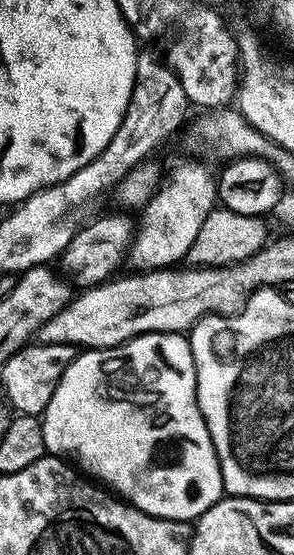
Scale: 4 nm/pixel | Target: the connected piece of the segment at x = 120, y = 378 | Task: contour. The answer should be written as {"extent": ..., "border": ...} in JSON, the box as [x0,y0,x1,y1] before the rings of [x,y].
{"extent":[41,332,224,522],"border":[[[149,332],[143,336],[132,338],[115,348],[91,348],[79,351],[77,358],[72,362],[72,366],[68,366],[68,370],[64,370],[64,374],[52,394],[52,398],[46,403],[41,422],[44,438],[46,439],[46,451],[49,455],[61,456],[67,461],[76,462],[77,467],[87,477],[101,482],[107,489],[113,490],[126,503],[133,504],[141,512],[147,512],[165,520],[193,522],[199,516],[203,516],[224,495],[222,471],[220,470],[218,455],[212,446],[212,438],[208,434],[208,426],[204,422],[202,411],[198,405],[196,366],[192,358],[190,341],[183,333]]]}

